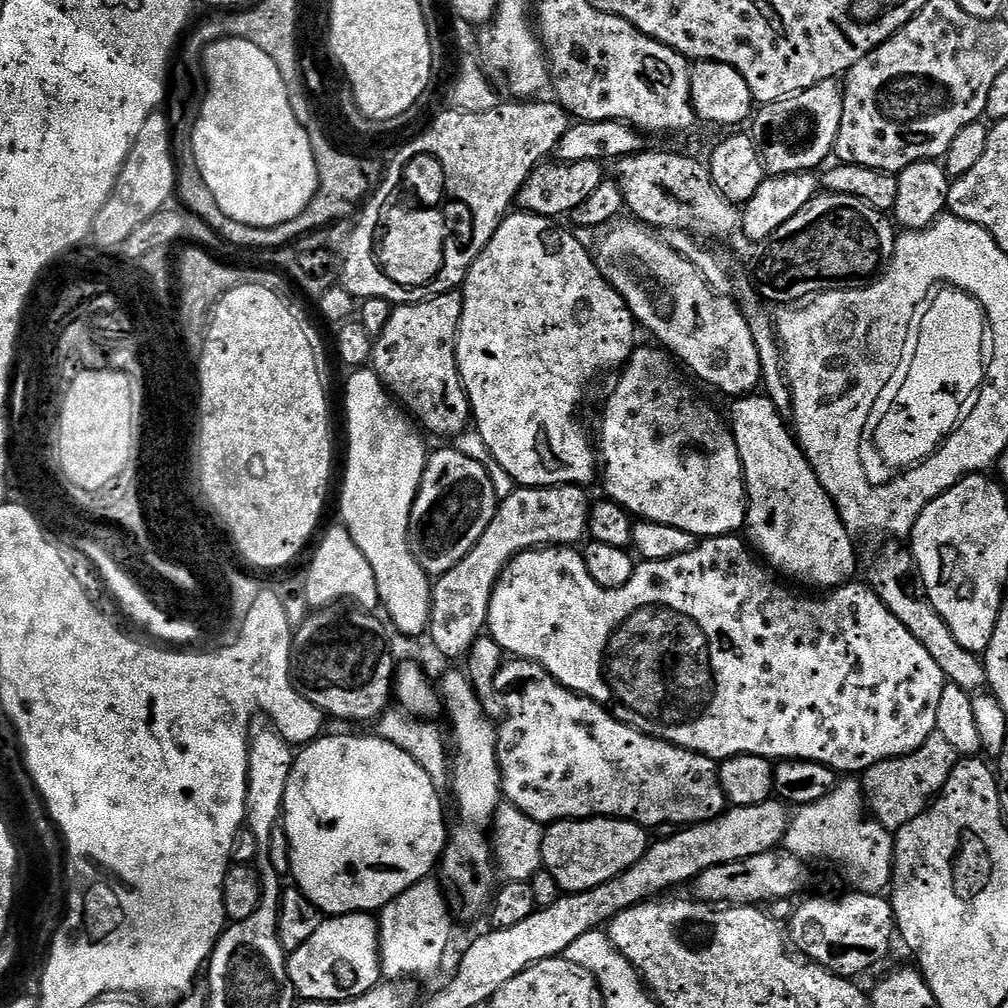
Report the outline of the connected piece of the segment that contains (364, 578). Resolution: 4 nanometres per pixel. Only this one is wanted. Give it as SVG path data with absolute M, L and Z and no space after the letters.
M337 526L337 528L332 528L329 530L328 533L325 534L324 537L320 540L320 545L316 548L316 553L312 556L312 565L308 568L308 576L305 575L303 577L303 581L305 584L305 590L306 590L306 598L308 599L309 605L313 609L319 610L325 606L336 606L339 605L341 602L348 602L344 600L353 600L353 605L356 606L363 606L365 609L372 610L377 607L377 605L380 604L380 595L378 594L378 582L374 582L374 570L370 570L370 562L366 562L366 554L362 554L362 550L358 550L358 546L354 542L354 538L350 533L348 532L347 528L343 526Z

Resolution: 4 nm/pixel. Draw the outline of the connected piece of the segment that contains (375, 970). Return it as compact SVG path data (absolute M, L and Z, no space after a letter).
M351 912L321 919L310 942L288 956L290 982L301 1001L353 1000L381 983L380 925L375 915Z

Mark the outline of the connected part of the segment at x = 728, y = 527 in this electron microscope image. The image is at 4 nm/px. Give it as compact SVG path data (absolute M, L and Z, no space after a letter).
M640 346L633 351L632 357L628 359L627 364L624 365L622 371L619 373L619 376L621 375L620 381L617 382L616 389L613 390L612 397L609 398L608 405L604 408L604 421L600 424L600 440L598 436L598 460L602 465L602 480L604 476L603 495L607 497L607 499L612 500L614 503L622 505L622 507L625 508L626 511L633 517L639 518L640 520L649 520L650 522L662 522L662 526L678 526L678 530L686 530L689 534L691 534L691 536L695 536L697 538L707 538L709 536L731 536L739 533L746 524L746 489L744 487L744 467L740 461L740 451L738 450L738 446L732 437L731 427L729 427L726 423L725 417L723 420L723 418L720 417L719 414L716 413L715 410L712 409L711 406L708 405L707 402L704 401L703 398L700 397L699 394L687 384L686 381L684 381L685 373L678 367L677 361L673 359L673 357L669 355L663 347L655 347L656 348L643 348L643 346Z

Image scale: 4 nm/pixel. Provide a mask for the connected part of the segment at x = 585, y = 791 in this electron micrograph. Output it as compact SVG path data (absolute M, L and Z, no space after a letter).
M519 658L509 659L500 666L500 670L496 676L496 685L502 690L502 695L505 700L506 713L504 720L499 721L498 727L496 729L496 760L500 764L500 786L502 789L502 796L505 801L508 801L513 806L517 807L518 810L524 812L527 818L533 819L534 822L541 824L543 826L551 826L557 824L560 820L590 820L593 818L615 818L618 820L630 820L634 824L639 824L641 826L649 826L648 824L676 824L672 826L687 826L690 824L701 824L703 820L713 820L716 816L721 816L726 810L726 801L724 798L724 791L720 785L720 774L718 771L717 761L711 760L709 756L703 756L697 752L690 752L687 748L679 748L674 746L670 742L665 740L659 740L656 736L647 736L645 732L640 732L636 728L631 728L629 724L623 724L617 716L613 716L608 709L604 708L601 704L596 704L590 698L585 696L580 696L576 692L570 691L566 686L562 686L555 680L553 676L548 673L544 667L540 664L535 664L533 660L521 660Z

